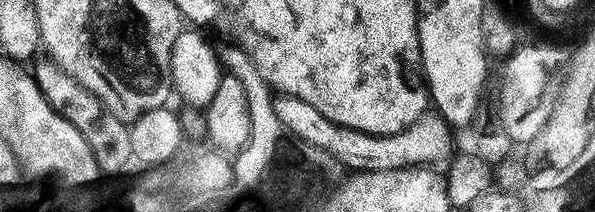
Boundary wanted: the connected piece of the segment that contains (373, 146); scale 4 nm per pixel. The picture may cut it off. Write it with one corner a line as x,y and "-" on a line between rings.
279,93
272,100
271,106
281,119
281,127
289,131
297,139
309,143
313,147
321,147
325,155
329,155
344,170
357,173
376,173
377,171
393,171
404,167
435,167
438,161
447,163
453,157
453,130
442,117
434,112
424,112
414,118
407,128
388,137
373,137
368,133
358,133
345,129
325,119
317,107
309,107
305,99
297,99
288,93

